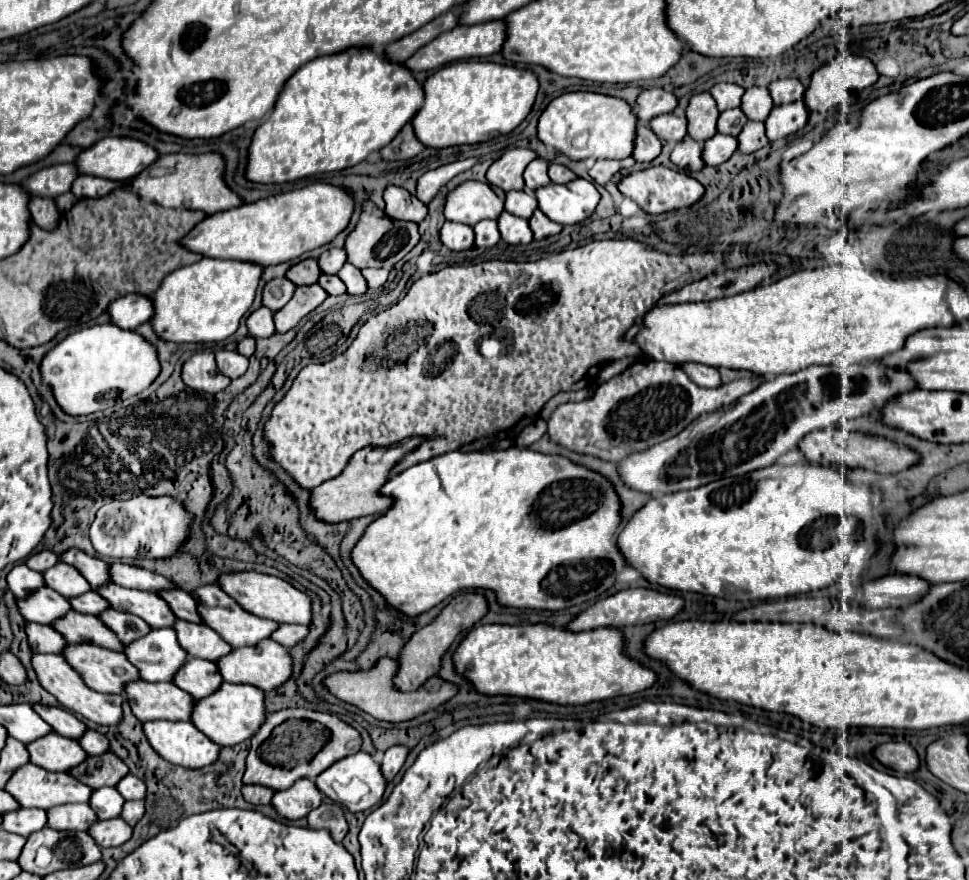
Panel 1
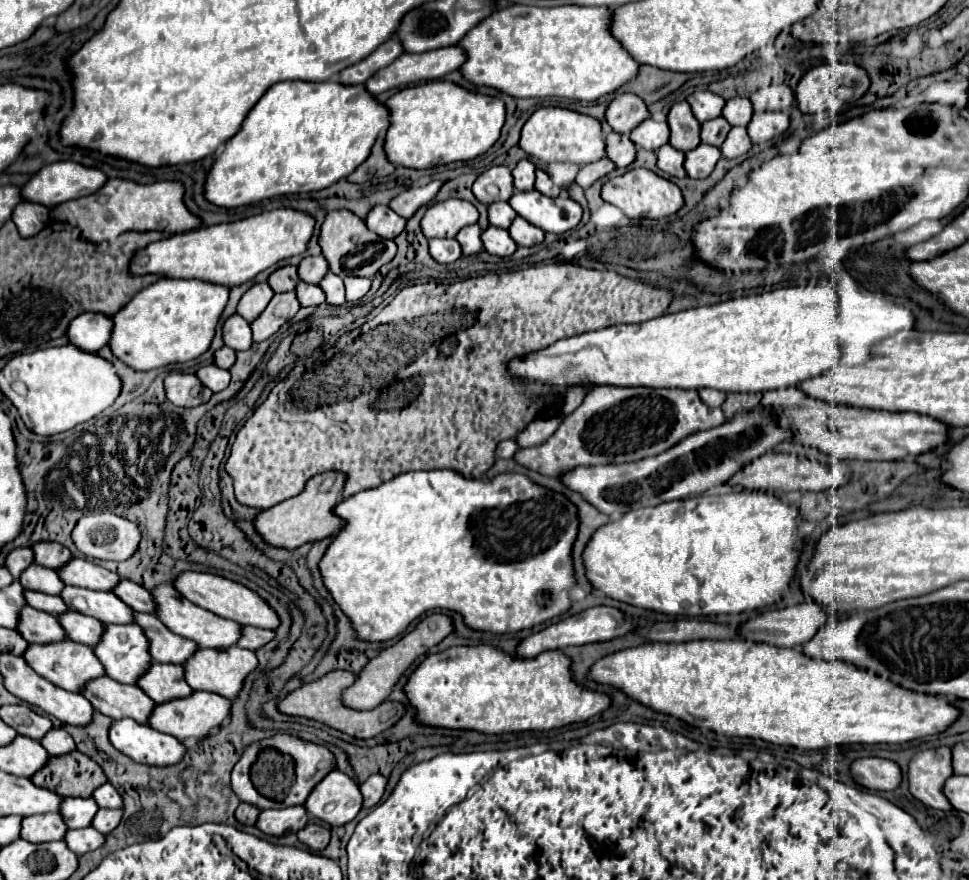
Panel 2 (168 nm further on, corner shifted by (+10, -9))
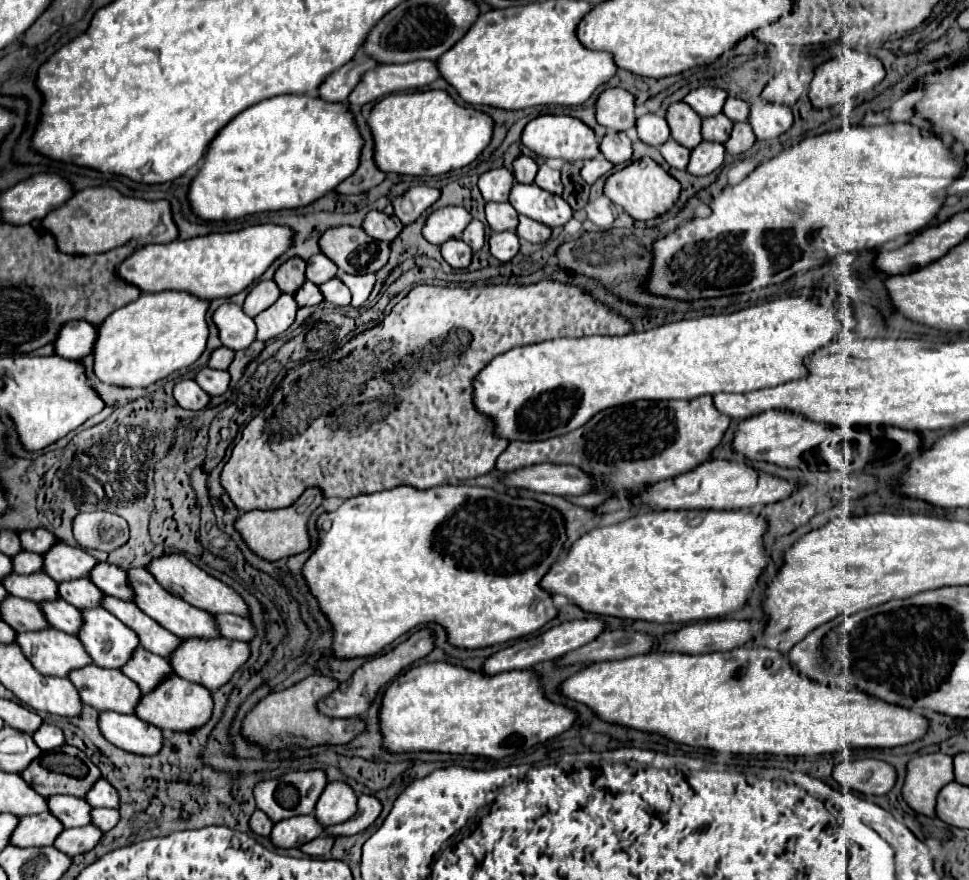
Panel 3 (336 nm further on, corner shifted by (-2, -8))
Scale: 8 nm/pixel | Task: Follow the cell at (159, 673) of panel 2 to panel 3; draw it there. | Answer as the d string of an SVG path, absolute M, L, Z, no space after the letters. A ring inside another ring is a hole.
M140 646L140 652L132 656L132 660L122 668L122 672L130 680L134 680L142 692L152 692L160 686L160 682L174 674L174 668L168 658L156 656Z

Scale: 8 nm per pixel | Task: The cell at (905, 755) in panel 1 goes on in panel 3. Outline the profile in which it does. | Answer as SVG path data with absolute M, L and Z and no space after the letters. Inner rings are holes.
M844 760L836 766L834 778L844 790L852 788L862 794L888 794L896 784L896 770L884 760Z

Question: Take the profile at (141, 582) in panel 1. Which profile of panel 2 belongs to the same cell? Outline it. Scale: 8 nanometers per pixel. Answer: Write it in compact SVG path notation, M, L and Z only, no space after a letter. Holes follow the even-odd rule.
M74 557L64 565L64 569L56 571L60 581L64 585L74 585L74 587L84 587L84 589L94 589L94 591L110 591L120 577L88 559L78 559Z

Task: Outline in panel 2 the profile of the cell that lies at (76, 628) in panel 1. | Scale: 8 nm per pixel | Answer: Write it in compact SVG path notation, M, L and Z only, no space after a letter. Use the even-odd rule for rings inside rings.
M28 605L24 613L20 613L20 625L16 625L16 631L28 643L52 643L52 641L62 641L66 637L64 629L60 627L54 615L32 609Z

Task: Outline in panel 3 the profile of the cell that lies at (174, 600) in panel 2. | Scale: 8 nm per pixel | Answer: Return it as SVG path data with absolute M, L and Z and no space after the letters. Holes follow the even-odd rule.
M144 568L128 570L128 578L130 578L130 584L136 592L134 604L140 610L144 610L148 616L152 616L156 622L160 622L164 628L174 632L176 636L180 636L180 638L220 638L222 636L214 614L208 614L208 612L184 602L182 598L174 596L172 592L166 592L148 570L144 570Z

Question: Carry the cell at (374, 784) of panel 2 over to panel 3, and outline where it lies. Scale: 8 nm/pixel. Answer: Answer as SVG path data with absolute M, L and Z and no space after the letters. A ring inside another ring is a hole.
M362 794L358 798L356 816L352 816L352 820L348 820L344 824L336 824L336 826L326 828L326 834L336 838L336 836L352 836L356 832L362 832L380 816L380 812L382 812L382 802L376 796Z

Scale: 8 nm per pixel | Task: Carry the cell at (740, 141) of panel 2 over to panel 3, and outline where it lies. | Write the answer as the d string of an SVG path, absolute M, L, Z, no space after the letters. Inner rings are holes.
M738 122L734 124L734 130L726 142L726 152L732 156L748 152L756 142L756 136L752 132L752 126L748 122Z

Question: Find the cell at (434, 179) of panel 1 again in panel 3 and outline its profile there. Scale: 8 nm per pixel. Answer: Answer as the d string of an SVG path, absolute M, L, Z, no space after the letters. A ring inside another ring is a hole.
M414 186L410 188L406 194L398 196L392 200L394 206L394 214L400 218L400 222L412 224L424 210L428 210L436 200L440 198L440 190L438 188L430 188L430 186Z

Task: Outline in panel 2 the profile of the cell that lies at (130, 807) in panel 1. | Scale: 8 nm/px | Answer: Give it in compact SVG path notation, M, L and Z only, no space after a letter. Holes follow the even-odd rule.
M100 809L96 819L92 821L92 827L100 833L110 833L112 829L118 827L120 823L120 817L122 817L122 811L108 811L108 809Z

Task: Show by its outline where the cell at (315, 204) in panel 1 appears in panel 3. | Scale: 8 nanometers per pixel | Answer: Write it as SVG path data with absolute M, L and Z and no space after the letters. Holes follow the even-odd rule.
M256 224L236 232L216 232L168 244L148 244L138 248L118 268L120 278L136 284L142 292L186 290L200 298L230 298L256 282L274 260L292 248L296 232L280 224Z

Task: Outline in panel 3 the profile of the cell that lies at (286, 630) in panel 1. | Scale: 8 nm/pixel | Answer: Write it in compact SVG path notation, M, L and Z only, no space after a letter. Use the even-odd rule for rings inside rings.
M220 614L216 618L220 622L220 630L222 630L224 638L248 642L248 640L252 640L256 636L256 628L248 618L234 616L234 614Z

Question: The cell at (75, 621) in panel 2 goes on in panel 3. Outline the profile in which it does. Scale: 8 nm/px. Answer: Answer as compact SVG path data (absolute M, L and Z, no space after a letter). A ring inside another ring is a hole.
M58 600L52 604L42 604L44 614L48 614L48 622L52 624L52 628L68 632L72 636L76 636L84 624L82 612L78 608L74 608L72 604Z

